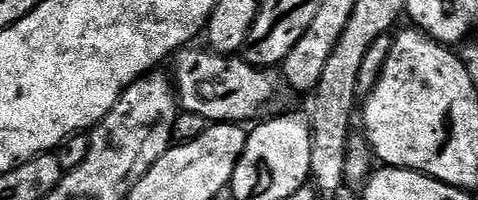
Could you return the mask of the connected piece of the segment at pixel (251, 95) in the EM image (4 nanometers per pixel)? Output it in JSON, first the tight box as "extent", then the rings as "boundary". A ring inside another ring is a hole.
{"extent":[171,48,277,124],"boundary":[[[193,48],[176,51],[172,59],[171,81],[175,87],[175,97],[184,113],[186,110],[189,114],[198,114],[206,118],[204,121],[209,124],[249,124],[262,117],[260,114],[272,104],[277,94],[277,78],[272,69],[258,68],[240,56],[218,54],[209,48],[189,49]]]}

